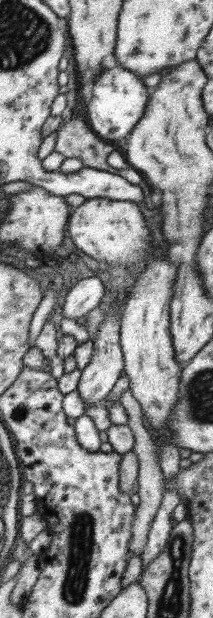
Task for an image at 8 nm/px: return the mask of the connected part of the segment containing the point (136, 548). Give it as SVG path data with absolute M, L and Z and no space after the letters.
M126 388L121 395L119 402L123 405L123 408L129 415L129 422L127 426L132 430L134 436L134 448L133 450L137 453L139 470L138 470L138 485L140 496L140 503L136 506L135 518L132 524L132 537L130 540L131 544L131 556L141 556L144 550L144 545L148 541L148 534L150 531L150 524L153 517L156 515L158 506L161 504L163 493L165 492L164 480L165 475L158 465L158 454L153 453L156 444L151 437L149 431L143 424L145 414L142 411L142 406L137 402L137 399L132 395L129 388Z

